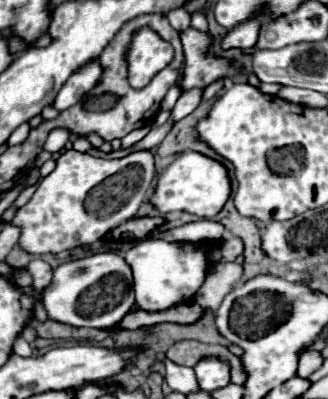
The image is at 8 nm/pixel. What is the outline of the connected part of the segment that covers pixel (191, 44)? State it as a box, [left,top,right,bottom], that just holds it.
[180,29,234,87]

